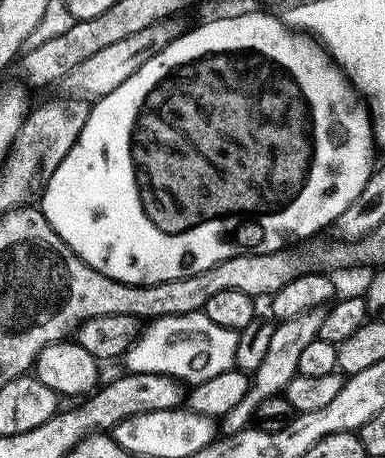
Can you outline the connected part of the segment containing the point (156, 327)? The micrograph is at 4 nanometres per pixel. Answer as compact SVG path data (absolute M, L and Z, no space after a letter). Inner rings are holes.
M201 311L179 317L152 320L145 332L133 339L123 361L134 375L166 375L185 385L196 385L224 371L234 370L237 332L215 325ZM142 334L142 335L141 335Z

